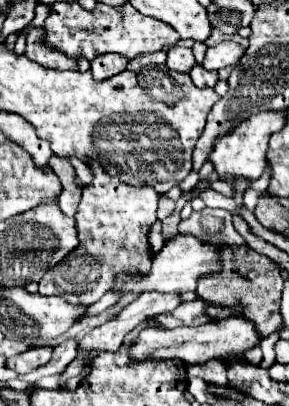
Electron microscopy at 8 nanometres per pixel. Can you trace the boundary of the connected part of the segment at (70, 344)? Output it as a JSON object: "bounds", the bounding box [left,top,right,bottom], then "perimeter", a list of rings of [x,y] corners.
{"bounds":[21,340,77,384],"perimeter":[[[65,340],[63,344],[59,344],[59,346],[53,350],[53,356],[51,356],[51,360],[49,360],[47,364],[43,364],[41,368],[37,368],[37,370],[33,370],[33,372],[29,372],[29,374],[23,374],[21,380],[33,384],[33,382],[39,380],[41,376],[61,374],[61,372],[69,366],[69,362],[75,358],[75,354],[77,354],[77,342],[75,342],[75,340]]]}

